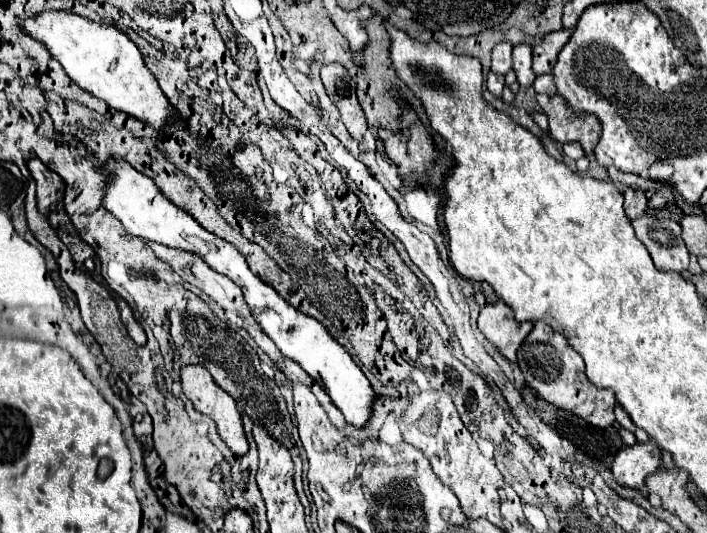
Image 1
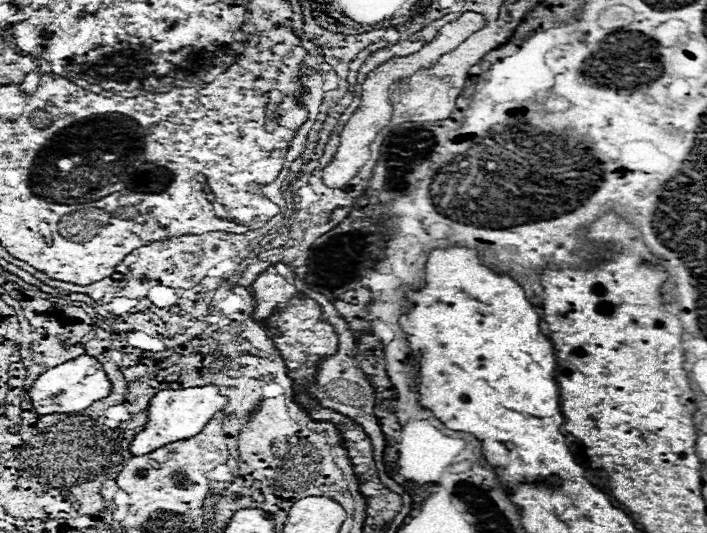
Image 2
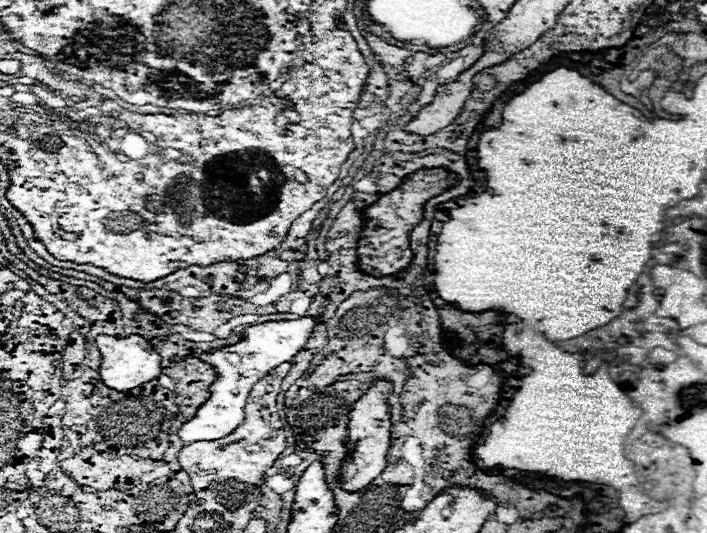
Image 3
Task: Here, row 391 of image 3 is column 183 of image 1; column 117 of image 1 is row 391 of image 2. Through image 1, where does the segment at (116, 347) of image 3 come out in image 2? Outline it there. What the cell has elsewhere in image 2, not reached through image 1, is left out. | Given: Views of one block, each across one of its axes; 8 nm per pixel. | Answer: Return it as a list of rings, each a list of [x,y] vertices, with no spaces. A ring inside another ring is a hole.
[[[78,356],[74,360],[68,360],[64,364],[58,364],[54,368],[48,368],[44,374],[38,376],[38,380],[30,386],[28,398],[34,406],[34,412],[44,414],[72,414],[88,408],[90,404],[106,398],[110,394],[110,380],[106,378],[102,364],[92,356]]]

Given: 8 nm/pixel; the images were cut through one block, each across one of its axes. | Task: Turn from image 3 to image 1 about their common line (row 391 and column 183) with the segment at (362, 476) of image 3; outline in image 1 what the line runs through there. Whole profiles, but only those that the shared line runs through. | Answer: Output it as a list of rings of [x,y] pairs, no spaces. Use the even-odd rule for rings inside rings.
[[[190,364],[190,366],[184,366],[180,370],[180,382],[182,382],[182,392],[186,394],[186,398],[194,404],[194,408],[206,416],[210,416],[216,426],[218,426],[218,434],[220,438],[226,442],[226,446],[236,454],[236,456],[244,456],[248,452],[248,440],[244,436],[244,426],[242,426],[242,418],[240,418],[240,412],[238,412],[238,406],[236,406],[236,400],[226,394],[210,376],[210,372],[204,368],[204,366],[198,366],[198,364]]]

